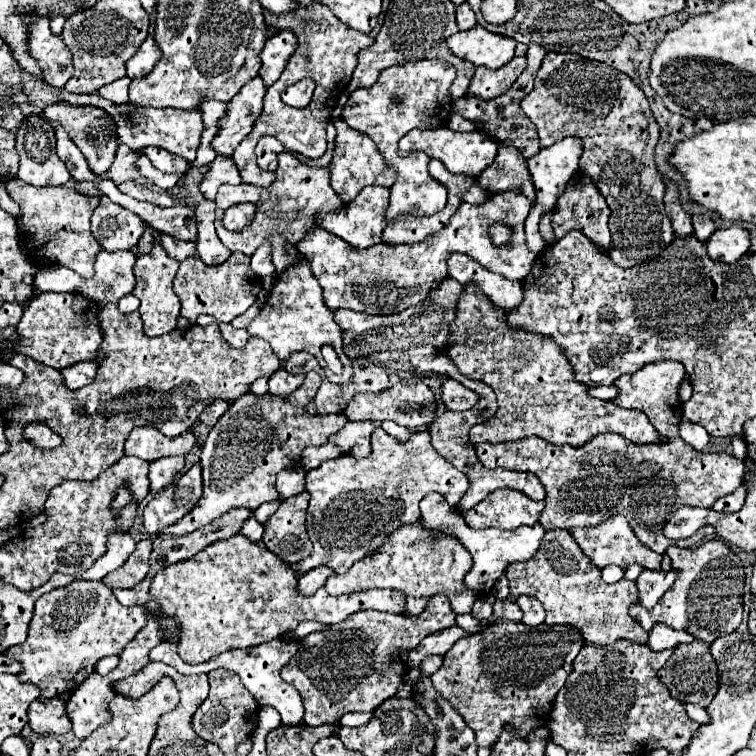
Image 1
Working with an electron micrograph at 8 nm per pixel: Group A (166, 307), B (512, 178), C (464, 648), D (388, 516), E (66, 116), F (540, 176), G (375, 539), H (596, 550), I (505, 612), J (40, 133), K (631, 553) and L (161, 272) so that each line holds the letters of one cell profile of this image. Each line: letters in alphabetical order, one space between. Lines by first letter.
A L
B
C
D G
E
F
H K
I
J

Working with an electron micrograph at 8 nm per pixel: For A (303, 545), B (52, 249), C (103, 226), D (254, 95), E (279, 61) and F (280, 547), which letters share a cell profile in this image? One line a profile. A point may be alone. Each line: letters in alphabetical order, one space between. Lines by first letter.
A F
B
C
D
E

